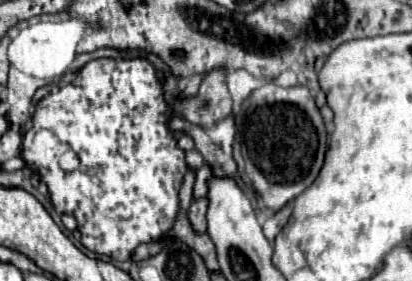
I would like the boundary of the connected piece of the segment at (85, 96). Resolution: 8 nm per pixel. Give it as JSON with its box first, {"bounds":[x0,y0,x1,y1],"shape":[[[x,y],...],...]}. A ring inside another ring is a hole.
{"bounds":[21,58,187,260],"shape":[[[99,58],[99,60],[91,60],[87,62],[77,78],[73,82],[69,82],[67,86],[49,92],[45,98],[41,98],[35,106],[35,114],[33,114],[33,126],[25,132],[25,140],[23,140],[23,150],[21,150],[21,160],[25,162],[25,166],[39,174],[39,180],[45,182],[49,198],[55,206],[55,210],[59,214],[73,214],[77,218],[79,224],[79,232],[83,236],[83,246],[95,254],[103,254],[103,256],[111,256],[115,260],[131,260],[135,248],[143,242],[151,242],[151,240],[159,240],[175,222],[175,216],[179,212],[179,188],[183,184],[183,176],[187,174],[187,162],[185,162],[185,150],[181,150],[177,146],[177,140],[173,138],[173,132],[169,130],[169,118],[173,116],[173,106],[165,100],[165,90],[159,84],[157,76],[155,76],[155,68],[147,58]],[[67,150],[73,150],[79,158],[79,166],[71,172],[65,172],[59,168],[59,156]]]}

